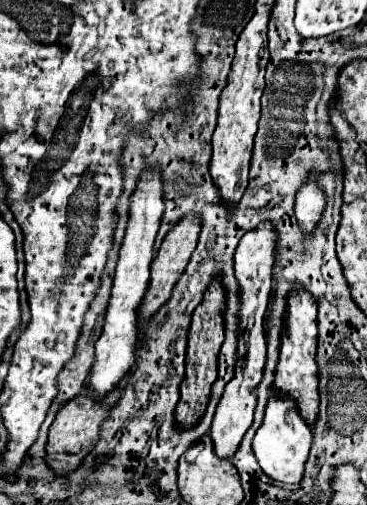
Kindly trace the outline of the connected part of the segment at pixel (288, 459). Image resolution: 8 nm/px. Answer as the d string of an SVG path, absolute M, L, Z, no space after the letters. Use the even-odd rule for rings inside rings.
M271 395L267 409L265 409L263 425L257 429L253 437L253 453L257 457L261 471L273 483L279 483L289 489L297 489L303 479L303 471L305 471L311 445L313 445L313 433L309 425L299 417L297 405L291 403L291 397Z

